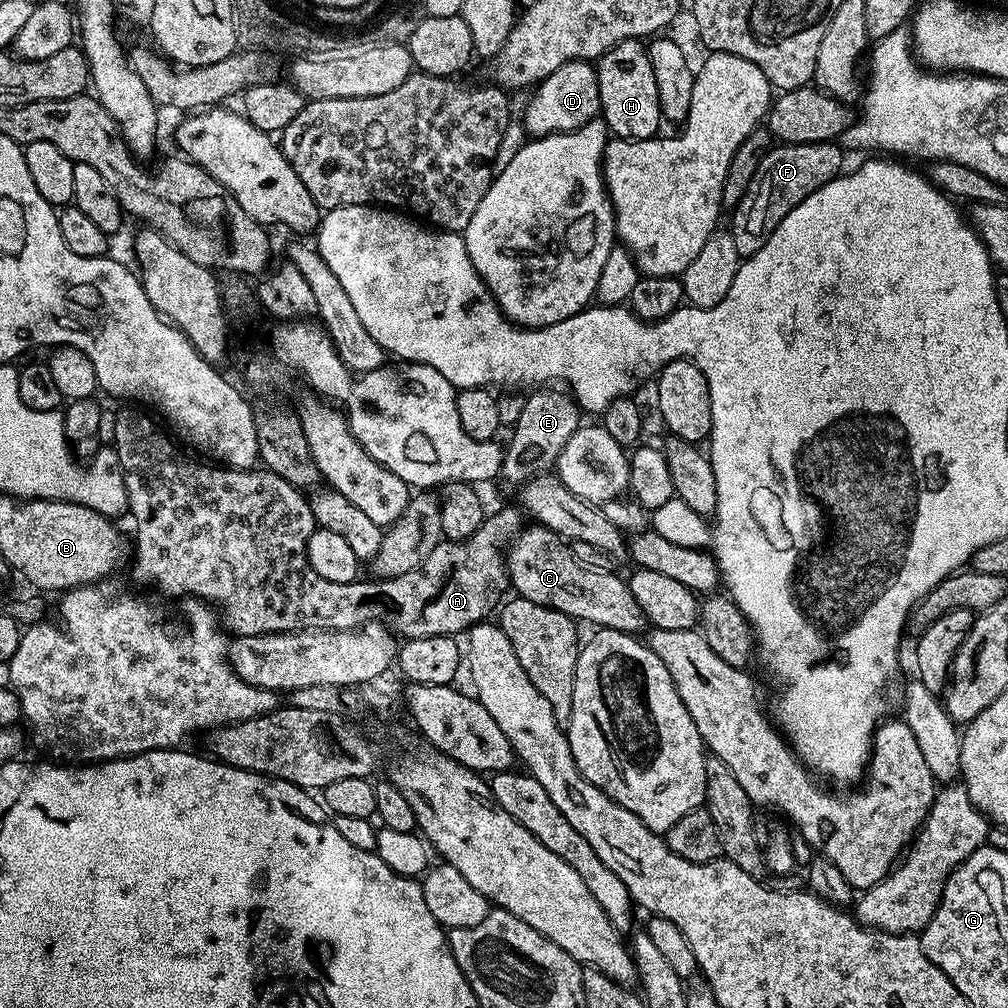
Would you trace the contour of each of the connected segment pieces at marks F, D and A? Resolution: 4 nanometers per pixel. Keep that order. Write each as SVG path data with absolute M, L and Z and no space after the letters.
M836 142L777 143L769 147L768 153L760 160L758 170L754 174L754 182L750 182L740 205L731 213L730 231L734 238L734 246L738 246L740 257L747 258L758 254L758 250L766 246L770 234L778 230L782 218L786 218L786 214L790 214L794 206L810 198L810 194L814 194L845 171L843 151L845 152L845 149Z
M575 60L566 62L566 66L558 66L554 74L550 74L535 85L532 101L524 108L522 123L529 137L557 136L563 132L577 132L591 120L600 116L600 95L598 94L598 78L596 69L589 61Z
M138 408L134 410L121 410L116 412L115 418L115 440L112 443L119 456L120 469L123 471L123 481L126 482L129 515L133 516L136 522L136 544L134 540L134 554L137 560L144 564L144 582L148 586L157 588L157 593L168 598L179 598L182 596L195 596L205 602L211 602L218 606L223 613L222 624L229 635L233 637L270 635L275 632L300 632L308 629L328 629L330 631L350 631L363 627L365 624L379 622L392 630L397 637L413 640L414 638L434 638L435 636L459 637L465 630L473 628L475 624L487 621L488 616L499 609L502 601L509 595L510 581L508 579L508 561L505 549L511 545L512 541L520 535L525 527L525 513L519 507L500 508L496 513L485 515L480 528L474 533L466 543L459 540L442 539L440 544L434 546L433 550L424 562L419 571L400 574L398 577L388 579L377 579L376 588L360 588L356 584L339 584L338 582L326 582L318 574L314 574L314 566L310 566L308 561L308 543L310 534L316 531L318 525L309 497L301 489L294 487L286 478L267 470L253 470L250 468L229 468L221 466L216 462L203 464L200 460L195 460L192 456L187 456L151 418L142 413Z

